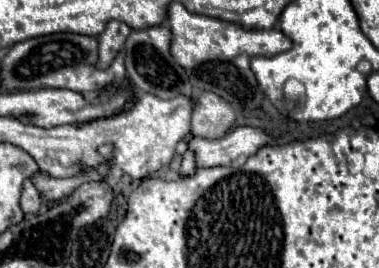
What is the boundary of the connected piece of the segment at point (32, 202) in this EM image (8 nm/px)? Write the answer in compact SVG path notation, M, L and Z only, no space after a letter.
M30 179L24 181L24 190L20 198L20 207L24 214L35 213L42 200Z

